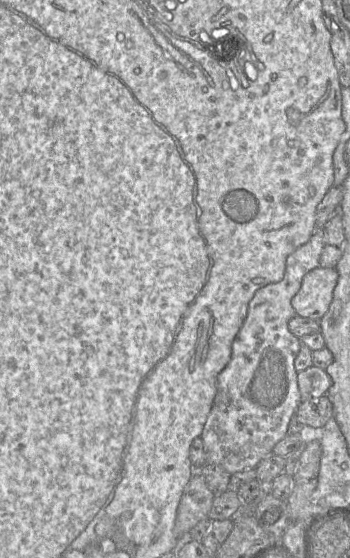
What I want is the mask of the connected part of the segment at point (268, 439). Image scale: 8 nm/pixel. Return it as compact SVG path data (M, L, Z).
M316 227L310 239L287 257L283 279L260 288L250 301L245 321L232 343L231 359L217 376L216 395L200 435L204 442L206 464L221 466L230 475L255 469L263 458L272 454L276 443L287 435L289 422L302 402L298 372L294 367L301 340L288 329L289 320L296 315L291 300L299 291L303 277L319 267L324 239L324 228Z

